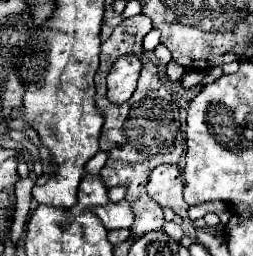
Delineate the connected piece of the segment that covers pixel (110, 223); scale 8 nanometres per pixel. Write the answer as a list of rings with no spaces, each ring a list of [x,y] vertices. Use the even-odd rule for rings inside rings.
[[[127,201],[107,203],[93,209],[95,215],[101,219],[105,229],[129,229],[133,225],[133,211]]]

